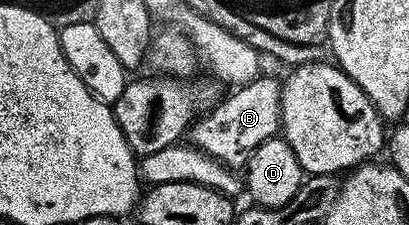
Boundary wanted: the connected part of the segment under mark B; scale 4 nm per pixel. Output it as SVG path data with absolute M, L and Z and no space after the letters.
M259 76L246 86L229 91L231 94L221 99L213 107L211 114L202 122L195 121L188 131L188 138L208 156L231 168L245 167L246 162L264 144L264 140L275 137L279 133L282 114L280 113L280 96L282 88L279 79Z

